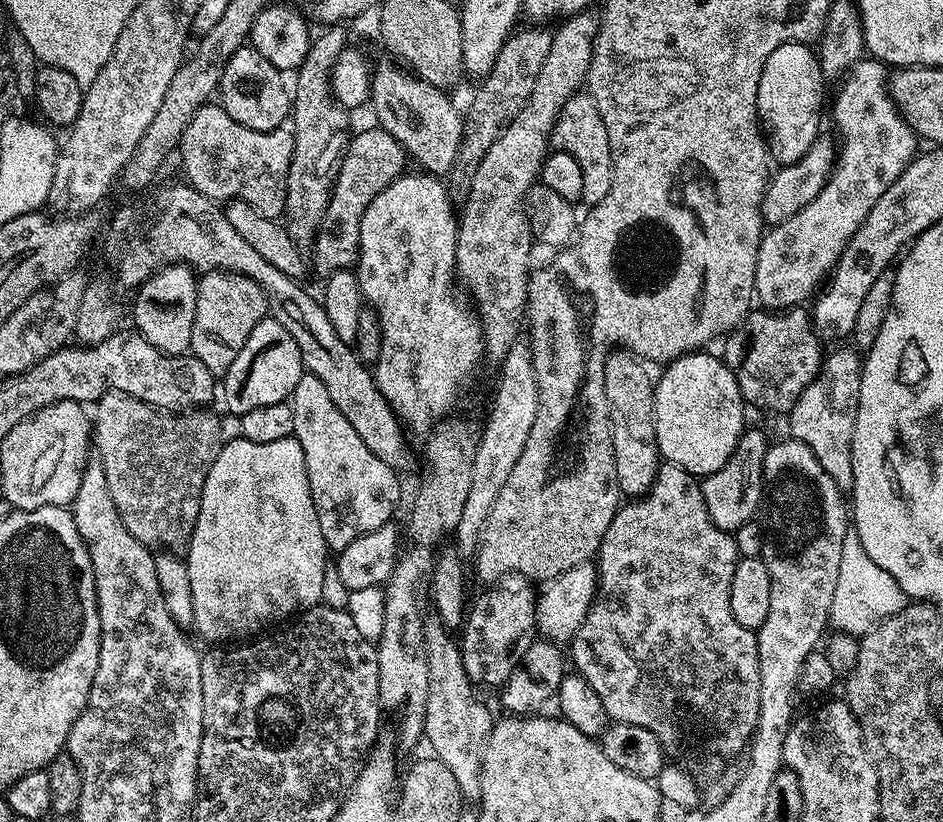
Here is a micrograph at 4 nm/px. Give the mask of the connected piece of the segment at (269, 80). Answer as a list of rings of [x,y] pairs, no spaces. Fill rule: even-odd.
[[[245,46],[232,55],[230,62],[226,62],[226,70],[222,70],[218,103],[234,122],[242,122],[242,126],[250,126],[250,130],[269,132],[281,127],[292,111],[290,88],[284,85],[284,80],[285,73],[266,62],[256,48]]]

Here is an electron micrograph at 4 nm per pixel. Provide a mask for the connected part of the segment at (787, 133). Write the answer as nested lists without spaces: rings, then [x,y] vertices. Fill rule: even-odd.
[[[797,42],[783,44],[766,58],[766,66],[762,66],[762,78],[758,78],[758,94],[756,110],[759,123],[766,137],[771,159],[783,166],[798,162],[806,150],[821,135],[820,111],[825,111],[824,83],[826,77],[820,68],[815,51],[812,52],[807,43]]]

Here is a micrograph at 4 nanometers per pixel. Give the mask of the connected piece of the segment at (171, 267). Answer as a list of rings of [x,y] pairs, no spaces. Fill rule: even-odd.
[[[165,264],[155,271],[148,281],[145,279],[139,285],[140,293],[132,308],[132,320],[136,323],[133,325],[135,331],[159,352],[165,352],[168,356],[183,356],[192,347],[198,276],[186,264]]]

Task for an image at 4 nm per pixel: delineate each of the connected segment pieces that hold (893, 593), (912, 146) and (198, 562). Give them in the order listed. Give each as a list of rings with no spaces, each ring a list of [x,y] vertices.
[[[850,530],[846,538],[842,538],[842,566],[838,566],[838,586],[834,586],[834,602],[828,615],[831,627],[859,638],[886,618],[898,614],[905,603],[904,591],[894,582],[892,572],[885,565],[874,562],[874,558],[862,550],[856,531]]]
[[[865,58],[859,60],[856,65],[845,72],[839,81],[840,89],[836,92],[836,101],[831,101],[830,112],[832,108],[832,120],[836,123],[835,135],[841,136],[838,140],[838,151],[836,154],[836,167],[828,175],[826,186],[818,190],[818,198],[794,218],[786,218],[786,222],[773,224],[765,231],[760,238],[760,249],[758,250],[758,262],[756,263],[756,273],[754,282],[756,290],[754,293],[757,301],[761,300],[763,307],[768,310],[783,310],[786,308],[795,308],[803,305],[803,300],[811,301],[819,293],[822,285],[827,281],[831,271],[835,268],[842,250],[848,244],[850,238],[866,222],[866,214],[890,190],[892,183],[900,177],[902,170],[917,155],[918,137],[912,128],[901,116],[896,103],[892,101],[892,95],[888,93],[888,78],[890,72],[885,65],[881,64],[875,58]]]
[[[293,435],[278,438],[275,442],[250,442],[241,438],[227,441],[221,447],[218,458],[214,458],[206,474],[206,482],[202,486],[198,522],[194,526],[192,541],[186,549],[186,559],[190,570],[190,591],[194,594],[194,632],[204,640],[212,640],[208,642],[216,646],[253,637],[295,617],[305,608],[314,608],[321,603],[322,574],[330,566],[330,549],[322,538],[322,526],[318,526],[318,510],[314,510],[314,498],[310,494],[310,482],[306,474],[306,458],[302,454],[302,446]]]

